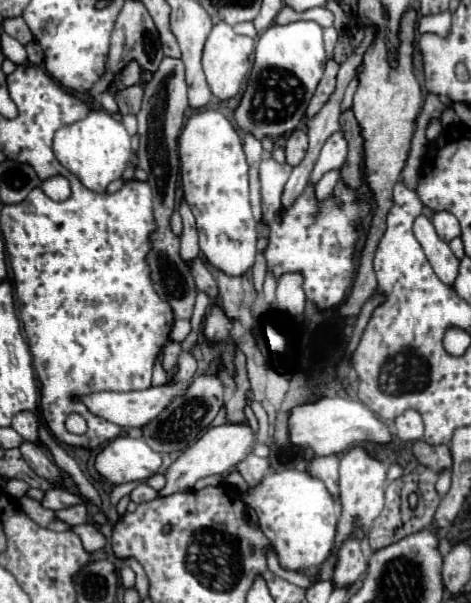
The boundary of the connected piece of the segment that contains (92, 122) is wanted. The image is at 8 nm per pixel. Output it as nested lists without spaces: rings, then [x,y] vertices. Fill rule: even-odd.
[[[99,109],[91,111],[81,121],[61,127],[53,139],[53,151],[59,163],[77,175],[87,189],[103,193],[111,181],[123,175],[127,161],[131,159],[131,137],[125,131],[123,123],[115,121],[107,111]]]

